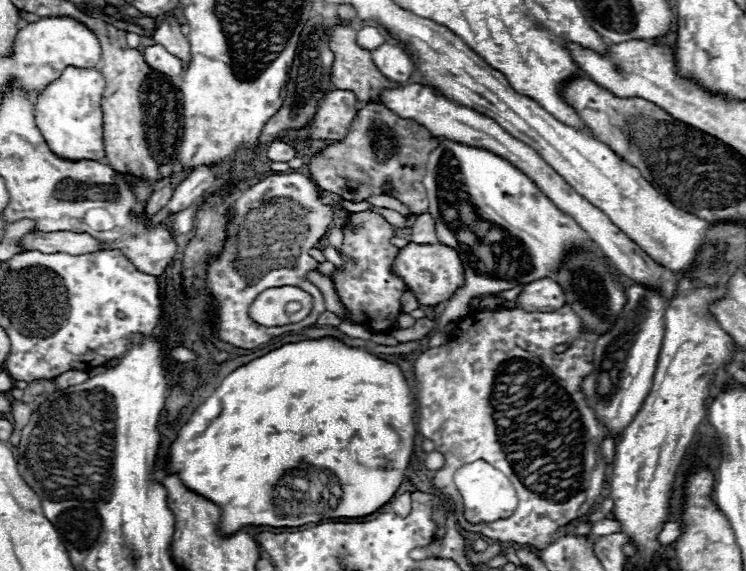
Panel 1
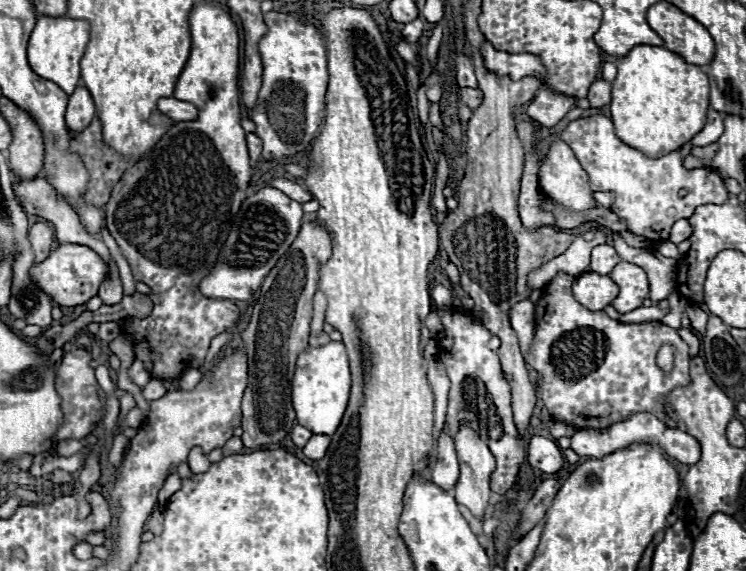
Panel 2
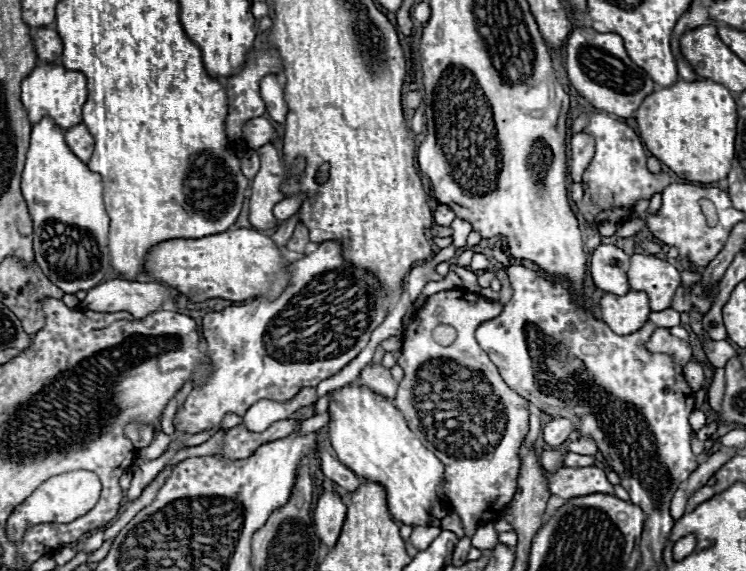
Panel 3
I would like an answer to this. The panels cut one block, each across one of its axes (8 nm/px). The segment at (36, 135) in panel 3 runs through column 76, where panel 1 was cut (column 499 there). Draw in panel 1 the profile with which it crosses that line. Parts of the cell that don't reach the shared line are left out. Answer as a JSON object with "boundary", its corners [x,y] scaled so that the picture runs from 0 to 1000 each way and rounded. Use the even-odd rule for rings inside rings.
{"boundary":[[[590,242],[590,249],[576,270],[568,305],[568,329],[576,350],[574,371],[582,382],[587,424],[617,445],[625,476],[625,497],[603,522],[592,546],[592,564],[622,557],[633,518],[684,508],[737,483],[769,427],[786,424],[804,441],[786,406],[761,375],[753,375],[684,284],[654,263],[614,252],[601,242]]]}

